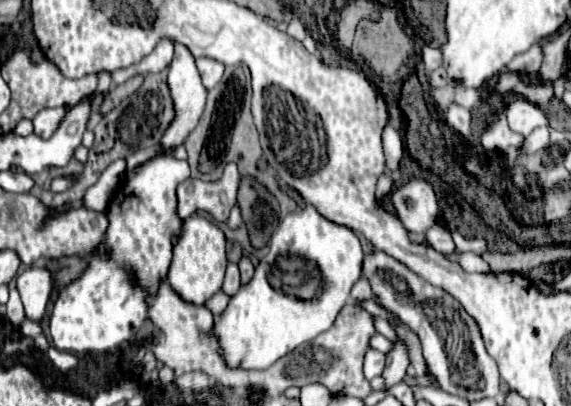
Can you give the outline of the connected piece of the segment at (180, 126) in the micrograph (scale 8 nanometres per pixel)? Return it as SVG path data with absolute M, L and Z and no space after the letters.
M174 44L174 58L170 62L170 72L168 72L168 86L172 92L172 100L174 100L174 108L176 108L176 118L172 122L172 126L166 130L166 134L162 136L162 146L170 148L170 146L178 146L184 142L184 138L196 128L198 118L204 110L204 102L206 102L206 88L202 86L198 68L194 64L194 56L190 54L190 50L182 44Z

